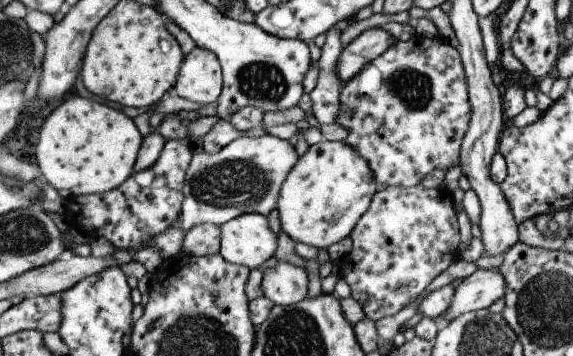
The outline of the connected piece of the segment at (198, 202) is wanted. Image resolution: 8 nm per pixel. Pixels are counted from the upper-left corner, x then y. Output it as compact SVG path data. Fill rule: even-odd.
M267 133L258 137L235 138L216 152L192 153L185 171L180 204L180 229L185 234L192 226L211 223L220 227L243 213L259 213L266 217L276 208L278 190L283 179L297 162L293 145Z

